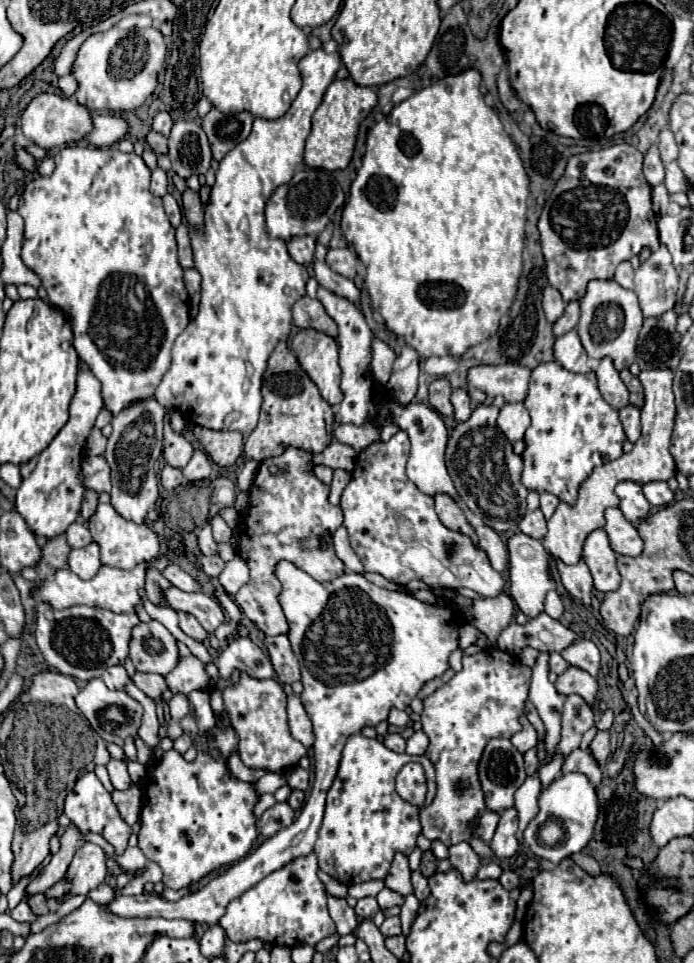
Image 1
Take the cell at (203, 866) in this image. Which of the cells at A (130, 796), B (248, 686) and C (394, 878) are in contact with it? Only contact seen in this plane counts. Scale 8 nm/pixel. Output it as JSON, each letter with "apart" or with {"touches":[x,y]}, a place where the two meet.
{"A":{"touches":[142,803]},"B":{"touches":[234,729]},"C":"apart"}

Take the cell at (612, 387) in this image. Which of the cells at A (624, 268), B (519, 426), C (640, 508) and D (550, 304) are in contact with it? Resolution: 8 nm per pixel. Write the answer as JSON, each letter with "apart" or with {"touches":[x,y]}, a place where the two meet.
{"A":"apart","B":"apart","C":"apart","D":"apart"}

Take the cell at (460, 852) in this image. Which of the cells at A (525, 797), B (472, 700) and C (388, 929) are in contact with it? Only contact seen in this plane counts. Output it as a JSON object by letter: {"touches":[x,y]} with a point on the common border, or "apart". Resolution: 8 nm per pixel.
{"A":"apart","B":{"touches":[471,846]},"C":"apart"}

